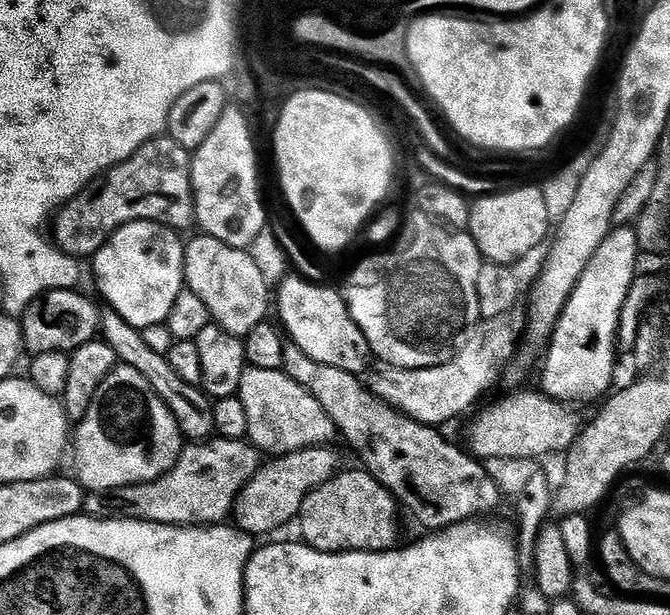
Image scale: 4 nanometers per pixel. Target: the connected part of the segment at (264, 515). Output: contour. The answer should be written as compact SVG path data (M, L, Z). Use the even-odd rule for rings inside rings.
M332 446L303 448L285 456L278 456L261 463L255 474L248 480L248 485L241 490L234 509L235 527L248 535L261 538L267 532L276 532L283 524L297 519L300 507L307 496L318 486L322 486L341 467L340 460Z

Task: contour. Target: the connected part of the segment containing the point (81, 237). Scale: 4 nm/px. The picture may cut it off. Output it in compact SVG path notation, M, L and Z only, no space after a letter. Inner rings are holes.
M171 135L155 136L143 144L129 160L116 164L97 176L55 213L54 243L67 256L92 258L118 229L130 222L149 220L164 224L167 228L175 228L181 234L187 233L187 228L196 224L192 157L193 153L172 139ZM172 182L176 182L176 188L170 188Z

